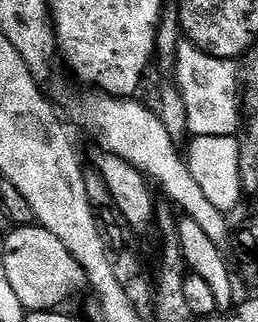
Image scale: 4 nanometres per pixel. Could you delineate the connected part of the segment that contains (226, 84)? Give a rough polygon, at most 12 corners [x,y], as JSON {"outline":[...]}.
{"outline":[[194,44],[175,87],[193,136],[237,136],[239,68]]}

